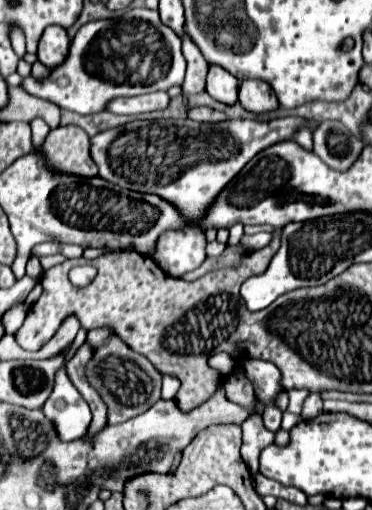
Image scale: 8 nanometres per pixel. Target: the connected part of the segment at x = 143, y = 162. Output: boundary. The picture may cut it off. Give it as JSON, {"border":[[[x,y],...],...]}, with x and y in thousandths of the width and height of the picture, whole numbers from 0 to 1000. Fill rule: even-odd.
{"border":[[[806,229],[726,237],[608,233],[591,241],[527,241],[511,233],[349,237],[253,265],[242,273],[242,304],[269,331],[269,347],[285,355],[328,371],[441,386],[441,394],[484,410],[495,449],[452,449],[452,457],[435,457],[419,496],[409,500],[441,535],[484,543],[554,508],[554,465],[548,449],[538,449],[538,433],[548,418],[559,418],[559,402],[591,382],[591,371],[602,371],[688,300],[747,276],[785,273],[812,245],[844,253],[844,245]]]}

